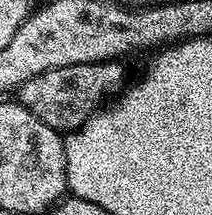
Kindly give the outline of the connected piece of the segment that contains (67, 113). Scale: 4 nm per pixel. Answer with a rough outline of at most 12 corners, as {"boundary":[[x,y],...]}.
{"boundary":[[120,61],[50,69],[18,101],[61,133],[125,86]]}

